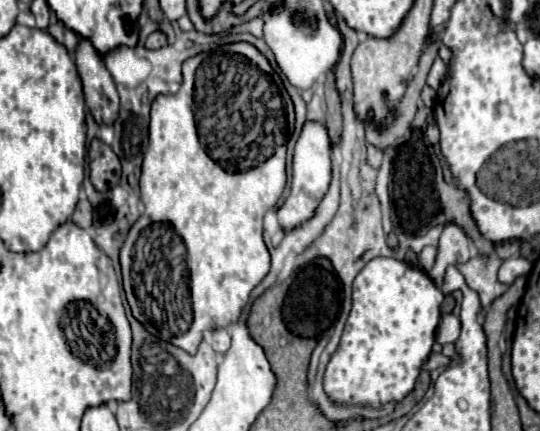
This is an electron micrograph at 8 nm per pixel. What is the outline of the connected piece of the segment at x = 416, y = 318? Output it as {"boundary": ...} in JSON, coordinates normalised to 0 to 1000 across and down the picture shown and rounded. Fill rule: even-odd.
{"boundary":[[[730,599],[685,603],[656,650],[652,719],[637,756],[630,803],[619,817],[600,872],[604,914],[619,933],[670,933],[693,947],[722,928],[744,928],[767,900],[767,886],[778,868],[778,849],[800,812],[819,696],[819,673],[807,668],[800,645],[778,622]]]}

